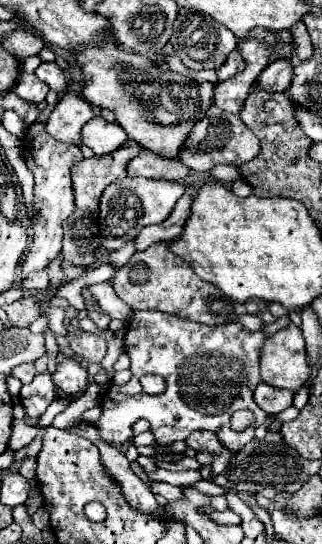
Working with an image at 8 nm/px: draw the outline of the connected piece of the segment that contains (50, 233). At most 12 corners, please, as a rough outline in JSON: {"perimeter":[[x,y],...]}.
{"perimeter":[[33,123],[25,135],[35,175],[33,243],[21,279],[61,251],[61,225],[75,209],[69,169],[75,145]]}

